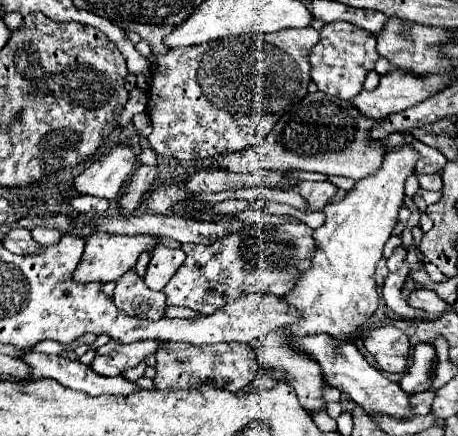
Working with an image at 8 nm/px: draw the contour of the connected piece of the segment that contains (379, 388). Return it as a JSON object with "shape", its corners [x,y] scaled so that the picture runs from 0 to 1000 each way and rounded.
{"shape":[[[714,766],[666,771],[657,780],[644,775],[640,784],[644,784],[648,798],[657,798],[657,807],[666,807],[666,812],[675,807],[683,821],[692,821],[692,830],[705,844],[710,876],[718,885],[731,885],[745,899],[753,899],[793,940],[801,940],[801,945],[823,945],[828,940],[828,945],[841,945],[841,950],[854,950],[854,954],[871,954],[871,959],[897,954],[897,945],[893,945],[893,904],[884,904],[871,881],[845,872],[845,862],[832,849],[814,844],[766,784],[753,784],[740,798],[736,784]]]}

